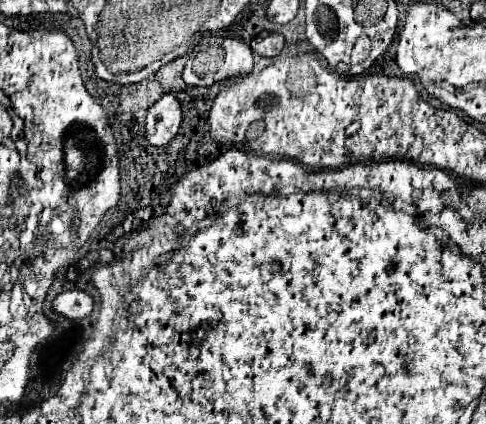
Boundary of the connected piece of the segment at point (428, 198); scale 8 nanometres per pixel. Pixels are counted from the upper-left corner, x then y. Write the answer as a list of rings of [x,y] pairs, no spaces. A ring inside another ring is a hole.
[[[429,193],[427,195],[423,195],[423,199],[419,198],[419,200],[416,202],[420,219],[421,217],[423,218],[425,212],[432,212],[432,207],[445,207],[441,201],[441,197],[433,196],[440,195],[433,195]]]

